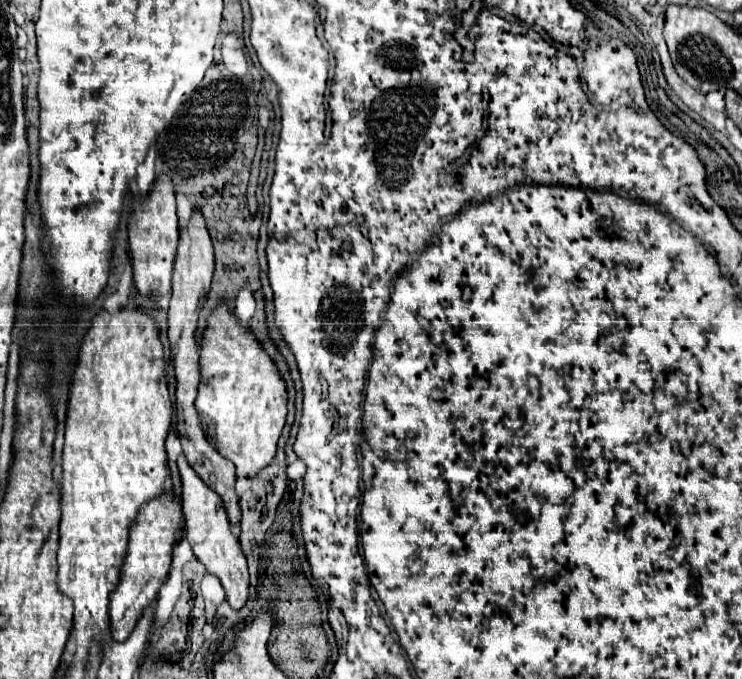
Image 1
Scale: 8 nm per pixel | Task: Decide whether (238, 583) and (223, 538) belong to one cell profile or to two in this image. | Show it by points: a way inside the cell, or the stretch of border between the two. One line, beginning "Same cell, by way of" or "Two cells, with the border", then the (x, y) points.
Same cell, by way of (231, 561)

